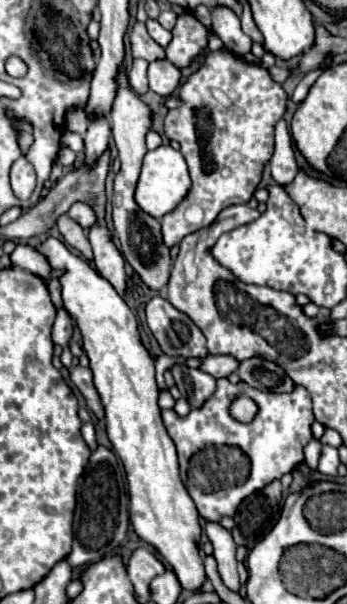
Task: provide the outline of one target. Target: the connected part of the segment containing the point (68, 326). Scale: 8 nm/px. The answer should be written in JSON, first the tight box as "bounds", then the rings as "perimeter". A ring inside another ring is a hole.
{"bounds":[53,308,73,346],"perimeter":[[[59,308],[53,324],[53,342],[59,346],[67,346],[71,336],[73,336],[73,320],[65,308]]]}

